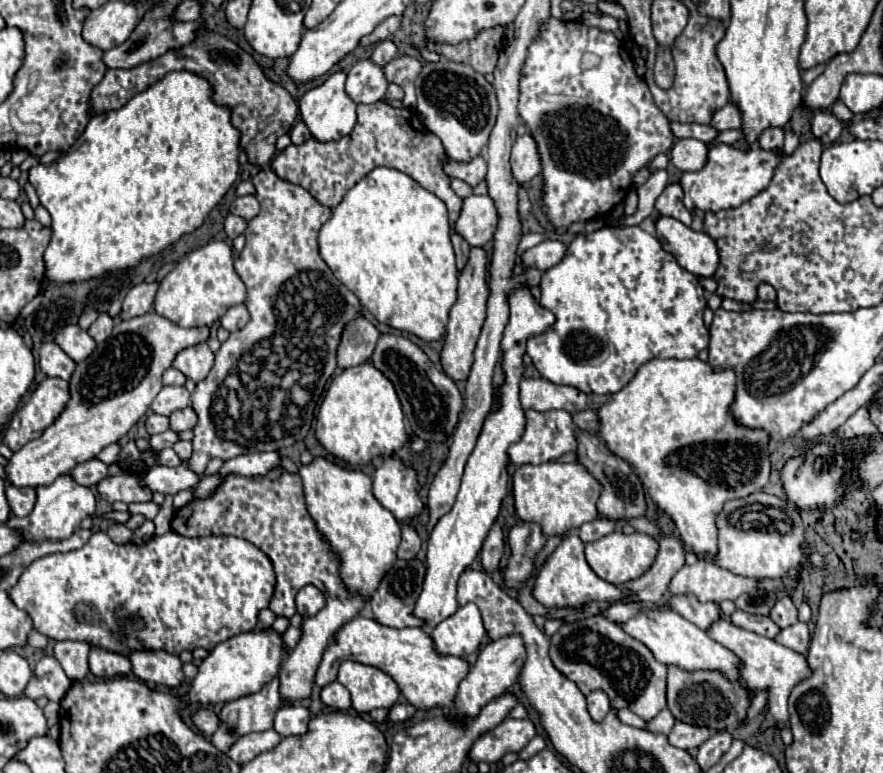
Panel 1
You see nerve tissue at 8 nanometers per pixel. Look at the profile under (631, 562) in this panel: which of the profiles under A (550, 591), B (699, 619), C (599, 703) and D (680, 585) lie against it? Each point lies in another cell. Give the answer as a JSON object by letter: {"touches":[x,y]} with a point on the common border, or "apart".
{"A":{"touches":[594,571]},"B":"apart","C":"apart","D":"apart"}

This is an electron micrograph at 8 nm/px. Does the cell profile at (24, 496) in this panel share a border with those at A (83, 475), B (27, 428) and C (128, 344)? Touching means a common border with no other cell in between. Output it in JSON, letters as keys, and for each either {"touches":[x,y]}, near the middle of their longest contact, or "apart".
{"A":"apart","B":"apart","C":{"touches":[20,487]}}

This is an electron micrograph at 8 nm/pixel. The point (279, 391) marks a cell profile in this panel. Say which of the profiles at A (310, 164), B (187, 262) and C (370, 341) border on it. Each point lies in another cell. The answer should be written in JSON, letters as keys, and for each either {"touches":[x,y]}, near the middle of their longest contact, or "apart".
{"A":{"touches":[300,186]},"B":{"touches":[240,278]},"C":{"touches":[341,337]}}

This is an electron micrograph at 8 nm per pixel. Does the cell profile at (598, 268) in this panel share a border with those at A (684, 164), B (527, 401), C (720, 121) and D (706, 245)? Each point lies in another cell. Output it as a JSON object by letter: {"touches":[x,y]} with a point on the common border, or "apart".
{"A":"apart","B":{"touches":[564,384]},"C":"apart","D":{"touches":[673,256]}}

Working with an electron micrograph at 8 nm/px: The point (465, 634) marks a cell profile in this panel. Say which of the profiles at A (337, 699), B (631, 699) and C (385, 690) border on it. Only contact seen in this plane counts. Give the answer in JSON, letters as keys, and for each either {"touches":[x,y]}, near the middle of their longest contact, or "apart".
{"A":"apart","B":"apart","C":"apart"}

